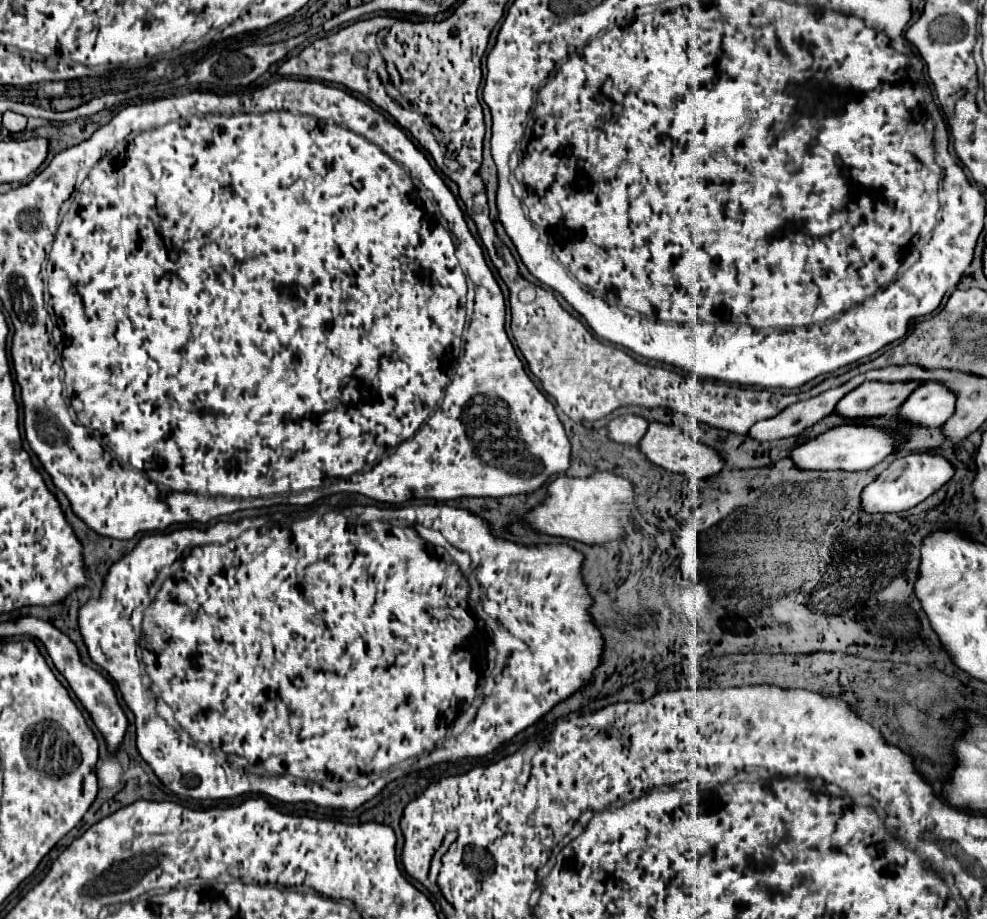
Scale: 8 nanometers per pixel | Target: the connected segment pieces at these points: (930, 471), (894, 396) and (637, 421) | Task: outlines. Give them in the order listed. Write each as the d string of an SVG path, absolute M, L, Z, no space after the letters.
M910 453L902 459L892 461L892 465L886 471L882 471L870 485L864 487L862 497L860 497L860 509L866 513L906 511L922 503L932 493L936 493L944 483L948 483L950 477L952 477L952 465L942 455Z
M862 383L850 391L834 409L846 419L870 419L894 413L918 383Z
M626 415L626 417L616 417L608 423L608 437L614 443L622 445L636 445L638 439L644 435L648 429L648 421L638 417L638 415Z

